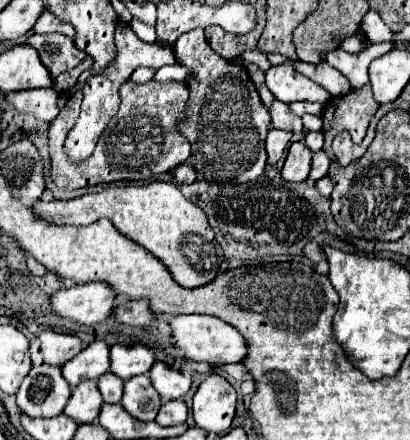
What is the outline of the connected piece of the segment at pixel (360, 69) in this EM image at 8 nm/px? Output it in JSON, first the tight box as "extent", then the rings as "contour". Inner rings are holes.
{"extent":[325,42,393,90],"contour":[[[389,42],[387,44],[371,44],[367,50],[357,52],[357,54],[349,54],[349,52],[337,48],[335,52],[329,52],[325,60],[333,68],[343,72],[349,78],[351,86],[357,90],[357,88],[361,88],[363,84],[369,82],[367,80],[367,70],[369,70],[371,60],[375,60],[377,56],[383,56],[391,48],[393,48],[393,44],[389,44]]]}

